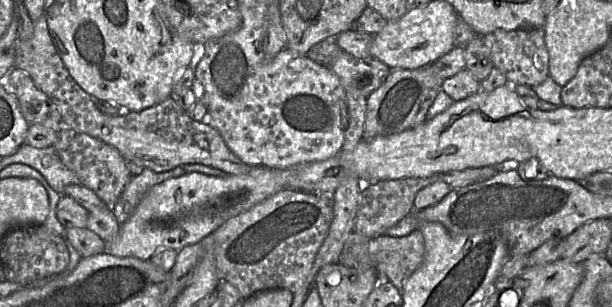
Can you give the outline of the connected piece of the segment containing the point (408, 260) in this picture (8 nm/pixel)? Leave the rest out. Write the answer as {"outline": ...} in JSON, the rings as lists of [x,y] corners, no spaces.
{"outline":[[[420,229],[409,235],[380,235],[368,241],[368,252],[376,265],[380,280],[388,280],[403,290],[407,279],[423,263],[425,240]]]}

